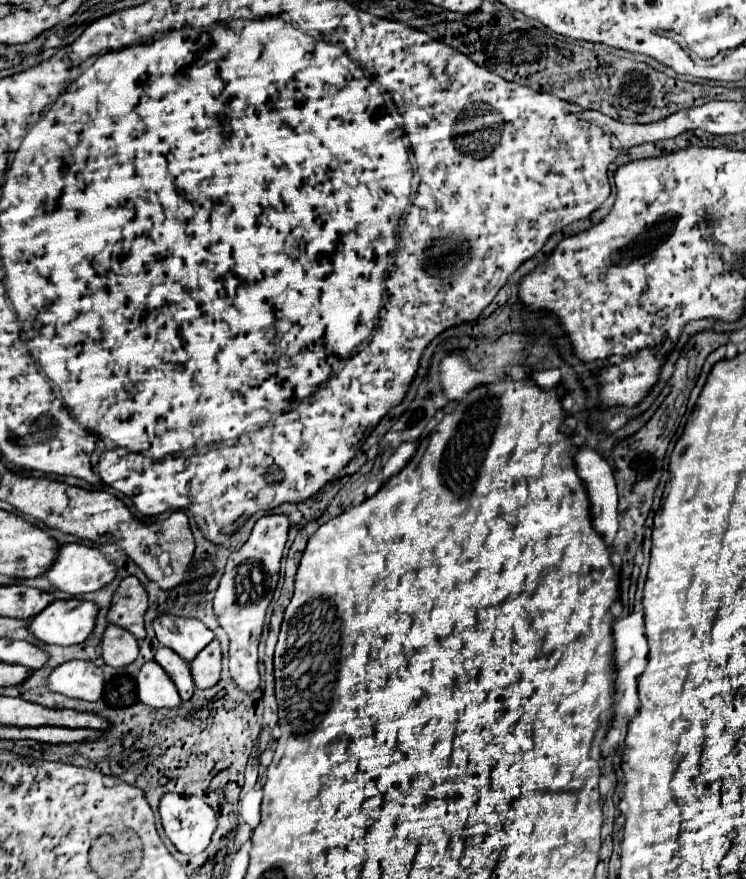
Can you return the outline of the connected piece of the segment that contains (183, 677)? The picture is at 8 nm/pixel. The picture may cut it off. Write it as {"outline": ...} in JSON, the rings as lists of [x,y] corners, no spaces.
{"outline":[[[161,647],[155,653],[155,661],[169,673],[169,677],[173,679],[181,699],[189,701],[193,691],[195,691],[195,683],[193,683],[191,671],[189,671],[189,663],[183,661],[173,649],[167,649],[167,647]]]}

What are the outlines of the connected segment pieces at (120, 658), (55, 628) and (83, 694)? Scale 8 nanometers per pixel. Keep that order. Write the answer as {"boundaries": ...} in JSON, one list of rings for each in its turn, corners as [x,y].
{"boundaries":[[[[109,625],[103,635],[101,651],[103,651],[103,661],[107,665],[123,667],[123,665],[129,665],[137,659],[139,645],[137,645],[137,639],[127,629],[117,627],[117,625]]],[[[53,601],[43,613],[33,617],[29,631],[43,643],[75,645],[83,643],[95,629],[99,607],[91,601]]],[[[67,661],[49,677],[49,689],[83,701],[99,701],[103,697],[103,671],[93,661]]]]}

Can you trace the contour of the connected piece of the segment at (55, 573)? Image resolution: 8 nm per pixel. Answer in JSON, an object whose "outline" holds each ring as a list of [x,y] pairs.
{"outline":[[[69,543],[59,547],[59,557],[45,577],[63,593],[79,595],[99,591],[115,579],[117,567],[95,547]]]}

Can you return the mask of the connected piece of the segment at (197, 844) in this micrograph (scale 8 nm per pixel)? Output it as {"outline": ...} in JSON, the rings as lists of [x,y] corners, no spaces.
{"outline":[[[165,793],[159,805],[161,821],[165,835],[171,839],[171,843],[177,847],[179,853],[187,855],[199,855],[201,851],[207,849],[211,843],[211,835],[217,829],[217,817],[215,811],[199,797],[189,797],[189,795],[177,795],[177,793]]]}

